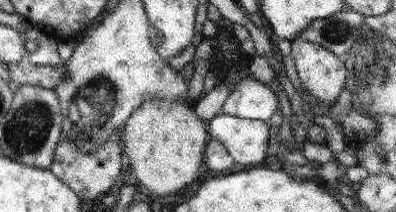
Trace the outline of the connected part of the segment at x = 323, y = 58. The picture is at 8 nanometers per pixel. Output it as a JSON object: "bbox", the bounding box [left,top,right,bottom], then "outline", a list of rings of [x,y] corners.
{"bbox":[290,37,345,105],"outline":[[[300,37],[292,40],[290,53],[301,85],[322,105],[333,105],[345,87],[345,60],[324,47],[303,40]]]}

